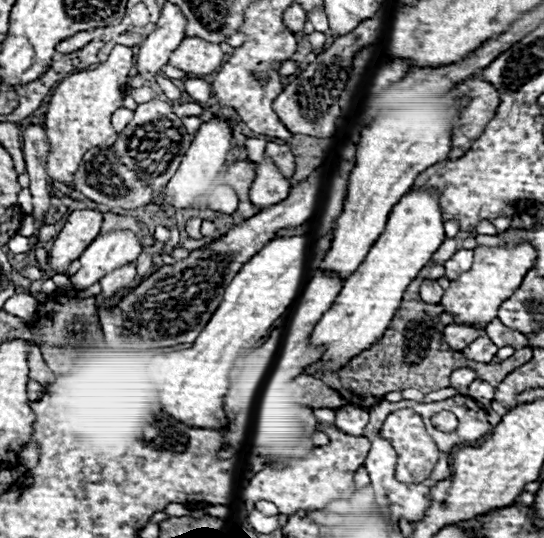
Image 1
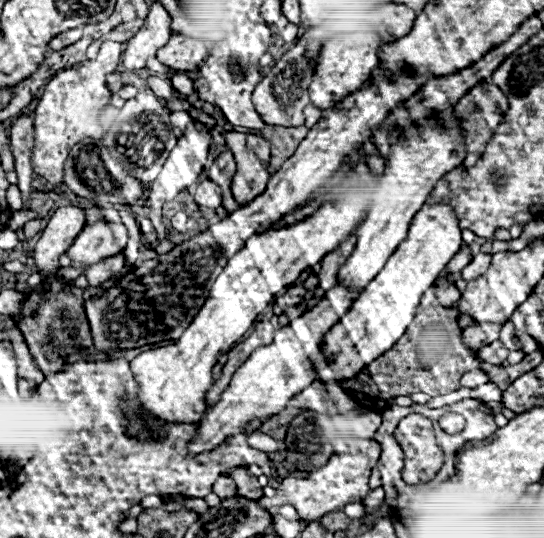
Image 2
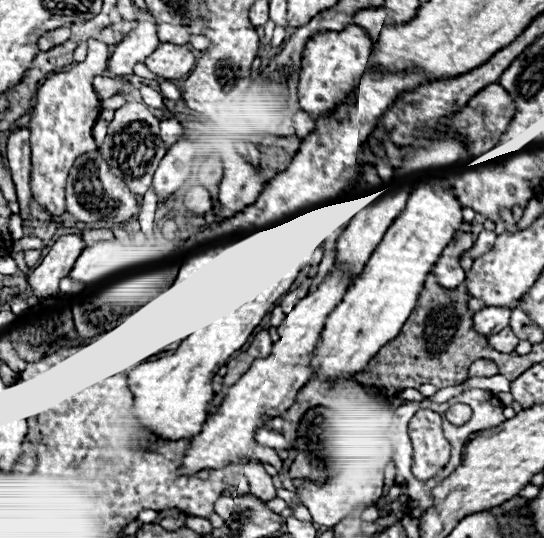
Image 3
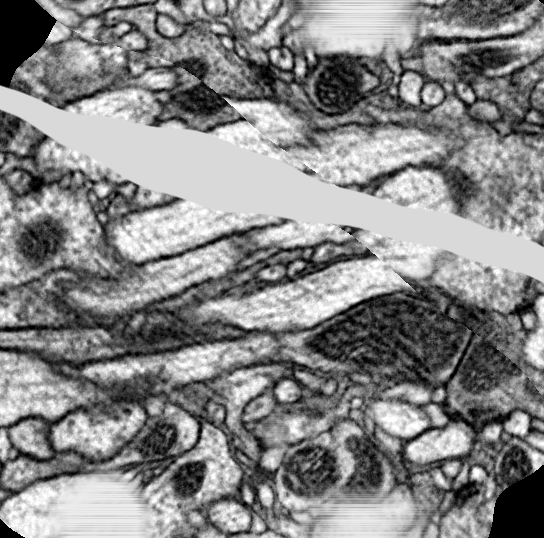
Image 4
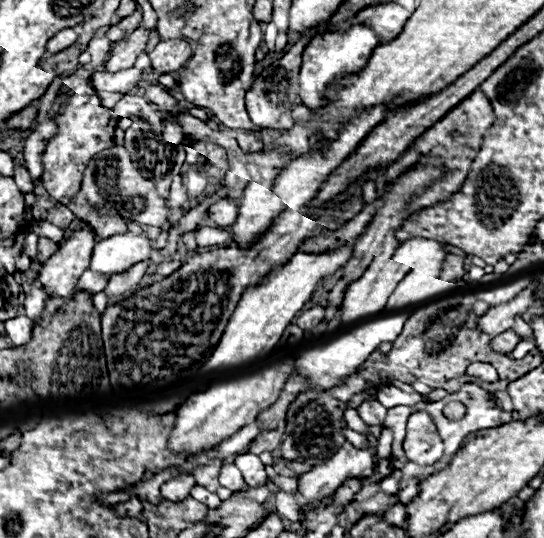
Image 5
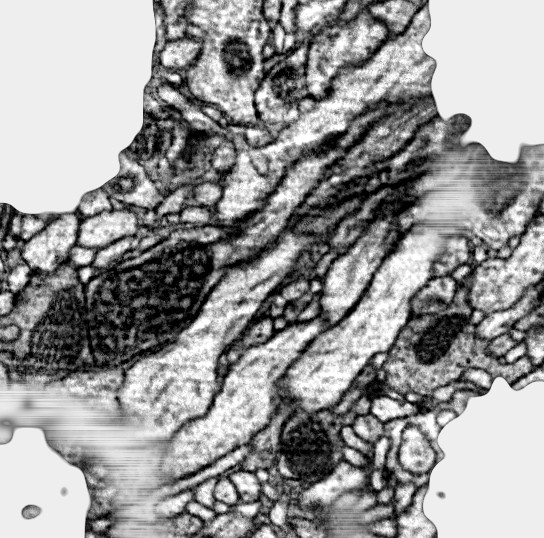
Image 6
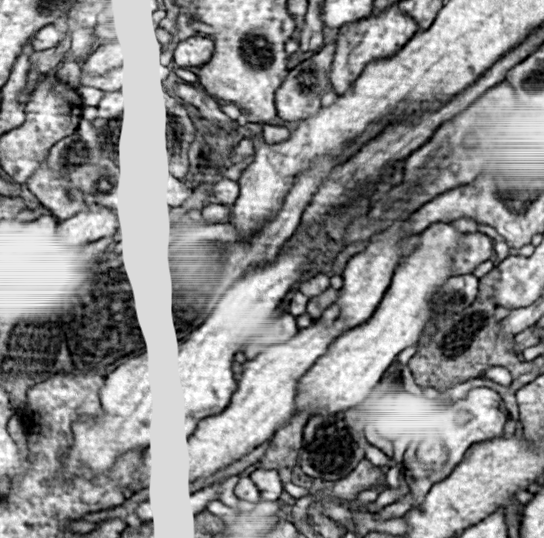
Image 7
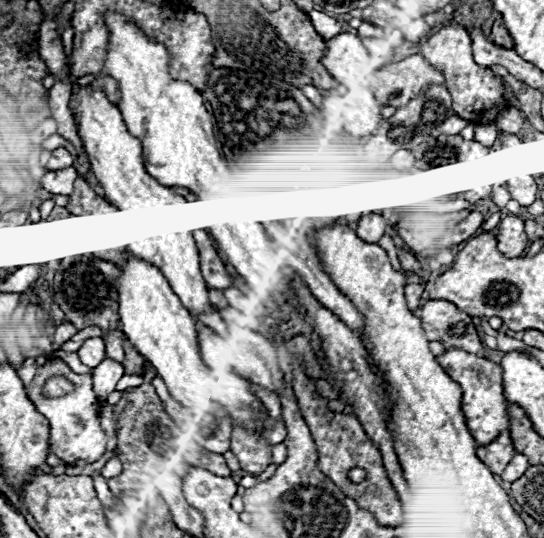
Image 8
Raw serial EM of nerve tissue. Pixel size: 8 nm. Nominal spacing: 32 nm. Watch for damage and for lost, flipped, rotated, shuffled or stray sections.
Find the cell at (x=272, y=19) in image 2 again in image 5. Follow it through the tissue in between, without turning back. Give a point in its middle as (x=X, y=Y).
(x=262, y=11)

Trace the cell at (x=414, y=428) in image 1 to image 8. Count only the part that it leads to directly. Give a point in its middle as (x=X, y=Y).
(x=56, y=387)

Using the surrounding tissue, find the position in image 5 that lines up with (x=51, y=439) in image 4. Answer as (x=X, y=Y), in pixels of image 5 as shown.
(x=367, y=32)

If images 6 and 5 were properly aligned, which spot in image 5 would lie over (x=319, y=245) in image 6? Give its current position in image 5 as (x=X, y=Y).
(x=334, y=268)

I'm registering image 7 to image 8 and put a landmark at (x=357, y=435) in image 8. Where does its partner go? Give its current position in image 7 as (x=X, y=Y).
(x=427, y=151)

